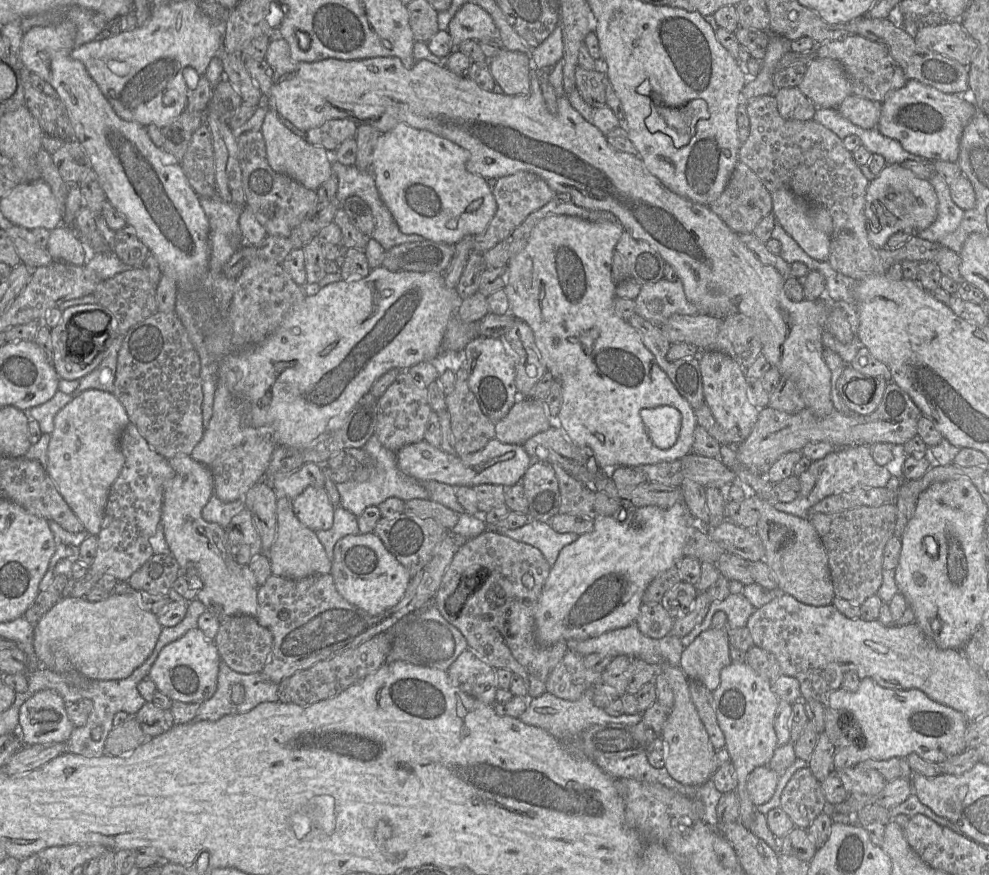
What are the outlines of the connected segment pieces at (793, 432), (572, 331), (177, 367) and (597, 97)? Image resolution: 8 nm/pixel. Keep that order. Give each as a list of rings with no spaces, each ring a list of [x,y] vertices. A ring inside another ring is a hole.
[[[889,381],[880,404],[869,415],[846,416],[834,409],[831,414],[820,417],[808,408],[796,414],[787,414],[770,407],[760,409],[749,437],[734,447],[743,466],[755,475],[765,476],[781,456],[801,451],[809,443],[827,442],[836,448],[873,446],[876,443],[903,445],[917,435],[918,420],[922,416],[911,397],[896,383]]]
[[[570,215],[545,217],[533,228],[525,248],[510,259],[504,287],[510,306],[509,313],[531,328],[547,371],[561,383],[562,403],[557,414],[561,428],[574,444],[590,448],[603,469],[680,460],[691,453],[694,430],[698,425],[693,408],[658,366],[639,333],[615,313],[617,284],[612,278],[612,263],[616,245],[624,230],[619,222],[592,222]],[[659,406],[671,406],[681,416],[678,439],[667,450],[652,443],[640,416],[642,409]]]
[[[157,311],[132,326],[124,337],[118,354],[113,394],[150,447],[166,459],[177,455],[191,455],[204,435],[200,372],[199,355],[175,312]]]
[[[577,66],[575,71],[576,89],[592,108],[606,106],[606,74],[599,70],[586,70]]]

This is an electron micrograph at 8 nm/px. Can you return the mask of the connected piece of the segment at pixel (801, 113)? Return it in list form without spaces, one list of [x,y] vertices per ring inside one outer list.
[[[798,87],[776,89],[774,97],[782,118],[799,121],[809,121],[813,118],[816,108]]]

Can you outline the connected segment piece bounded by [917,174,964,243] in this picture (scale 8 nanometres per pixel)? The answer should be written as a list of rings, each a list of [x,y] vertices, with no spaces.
[[[937,174],[929,182],[933,186],[938,199],[938,213],[935,221],[927,229],[919,232],[917,236],[930,242],[939,243],[939,240],[954,232],[964,215],[964,210],[959,208],[952,200],[949,185]]]

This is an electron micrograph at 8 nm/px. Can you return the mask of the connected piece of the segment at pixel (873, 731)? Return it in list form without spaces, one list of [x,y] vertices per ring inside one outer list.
[[[861,679],[855,692],[839,688],[827,696],[828,707],[846,713],[858,727],[862,748],[854,745],[837,748],[833,756],[834,770],[856,766],[868,759],[906,758],[916,753],[922,759],[942,763],[966,750],[964,734],[968,725],[958,711],[931,700],[918,689],[884,688],[873,679]]]

